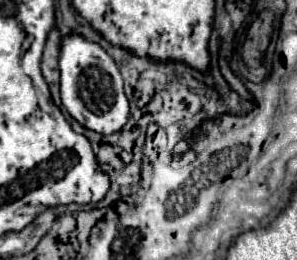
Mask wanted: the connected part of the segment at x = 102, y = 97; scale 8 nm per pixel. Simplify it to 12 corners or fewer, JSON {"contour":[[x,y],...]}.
{"contour":[[75,32],[59,46],[61,102],[81,126],[123,128],[115,60]]}

